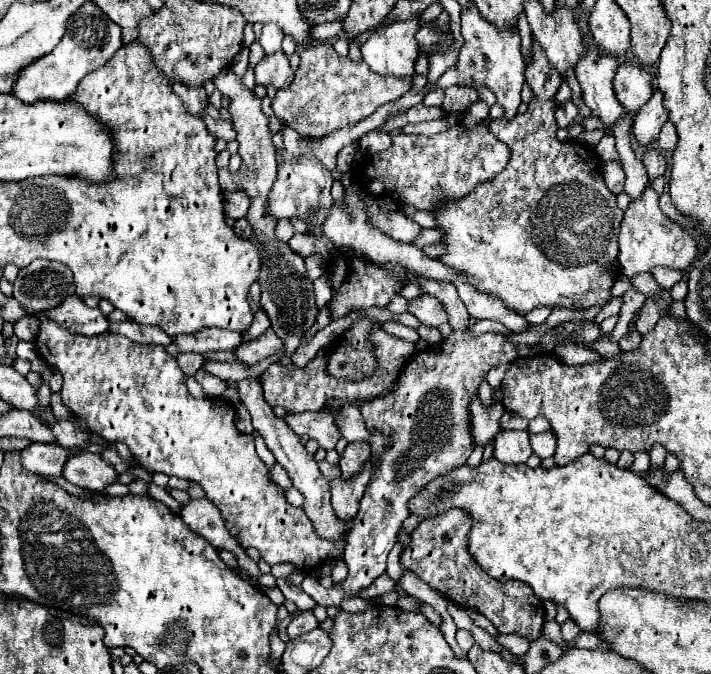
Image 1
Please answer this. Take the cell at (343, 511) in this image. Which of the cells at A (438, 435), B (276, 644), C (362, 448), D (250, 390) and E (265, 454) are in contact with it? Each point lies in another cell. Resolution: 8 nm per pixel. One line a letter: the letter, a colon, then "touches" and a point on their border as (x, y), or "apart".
A: touches (364, 490)
B: apart
C: touches (356, 473)
D: touches (331, 504)
E: apart

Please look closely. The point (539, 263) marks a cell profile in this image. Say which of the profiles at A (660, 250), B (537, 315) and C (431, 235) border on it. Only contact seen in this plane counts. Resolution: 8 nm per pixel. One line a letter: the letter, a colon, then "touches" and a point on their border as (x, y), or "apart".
A: touches (618, 244)
B: touches (540, 306)
C: touches (440, 231)

